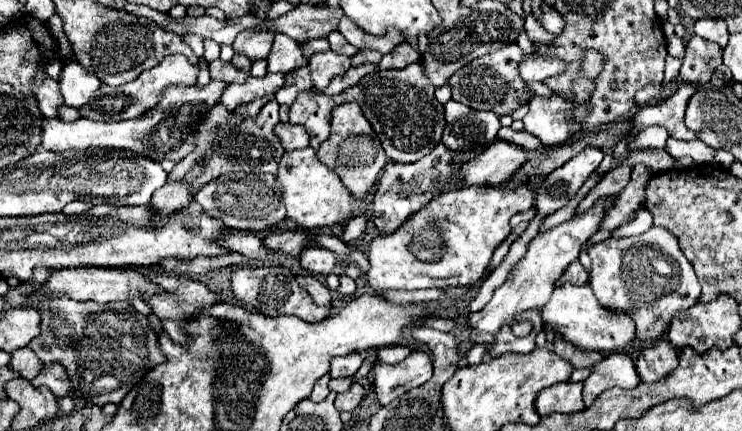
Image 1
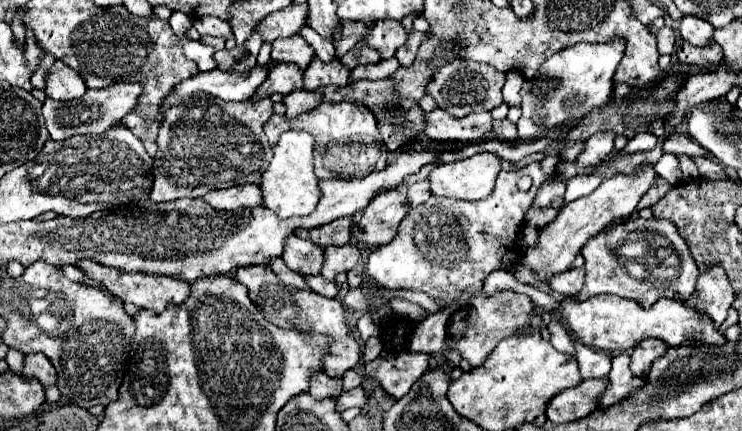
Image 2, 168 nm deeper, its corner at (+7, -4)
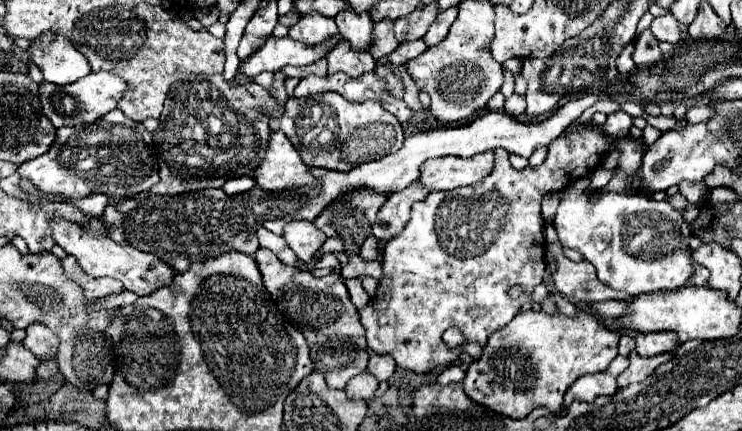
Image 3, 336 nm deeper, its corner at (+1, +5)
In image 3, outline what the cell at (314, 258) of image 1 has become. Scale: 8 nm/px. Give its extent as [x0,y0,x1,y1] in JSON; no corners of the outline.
[284,221,326,263]

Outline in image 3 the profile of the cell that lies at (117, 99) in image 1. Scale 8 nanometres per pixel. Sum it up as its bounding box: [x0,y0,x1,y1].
[40,71,128,127]

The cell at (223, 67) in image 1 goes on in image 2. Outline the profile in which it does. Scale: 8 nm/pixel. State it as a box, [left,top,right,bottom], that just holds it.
[214,32,262,72]

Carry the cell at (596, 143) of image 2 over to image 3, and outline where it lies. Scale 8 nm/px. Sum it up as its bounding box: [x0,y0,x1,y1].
[604,111,632,139]

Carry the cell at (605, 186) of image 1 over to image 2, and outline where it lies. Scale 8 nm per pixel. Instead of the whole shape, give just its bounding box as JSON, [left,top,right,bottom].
[664,130,710,156]

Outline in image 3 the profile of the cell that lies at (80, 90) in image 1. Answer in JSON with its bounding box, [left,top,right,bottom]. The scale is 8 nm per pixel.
[28,35,92,85]

